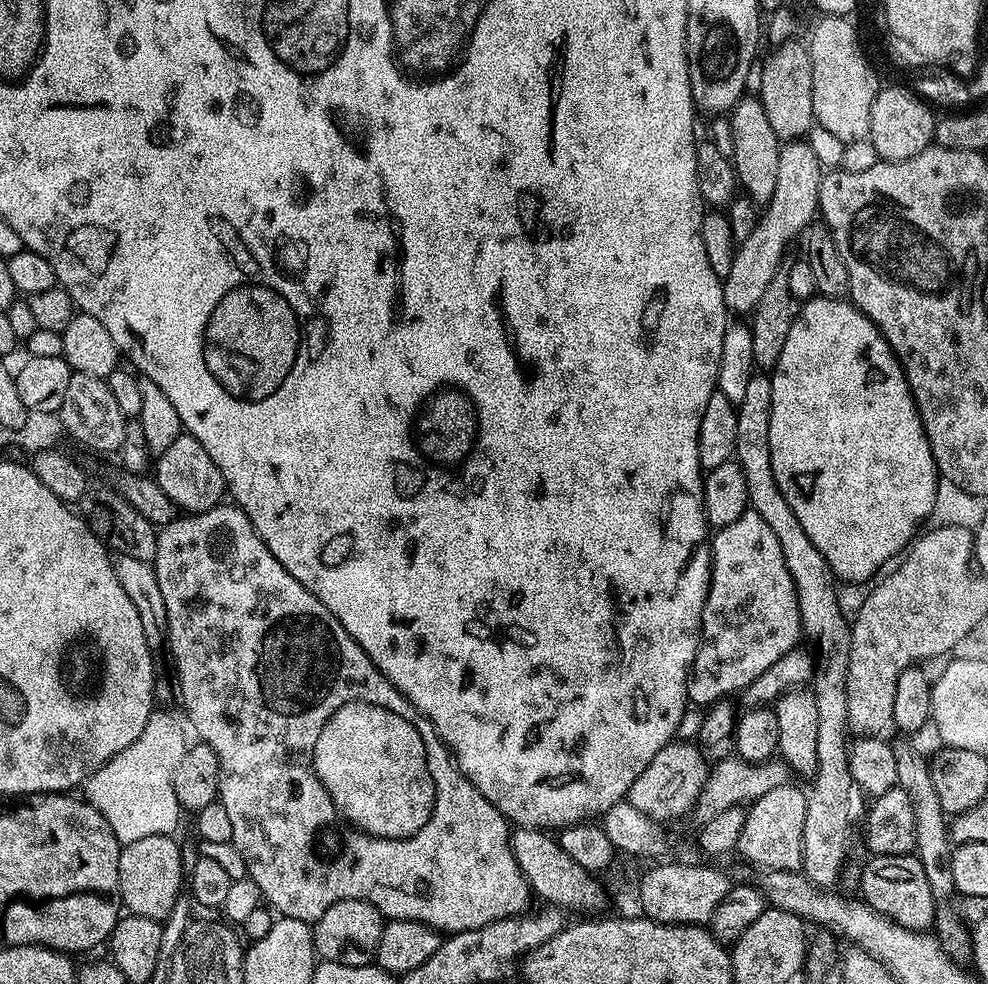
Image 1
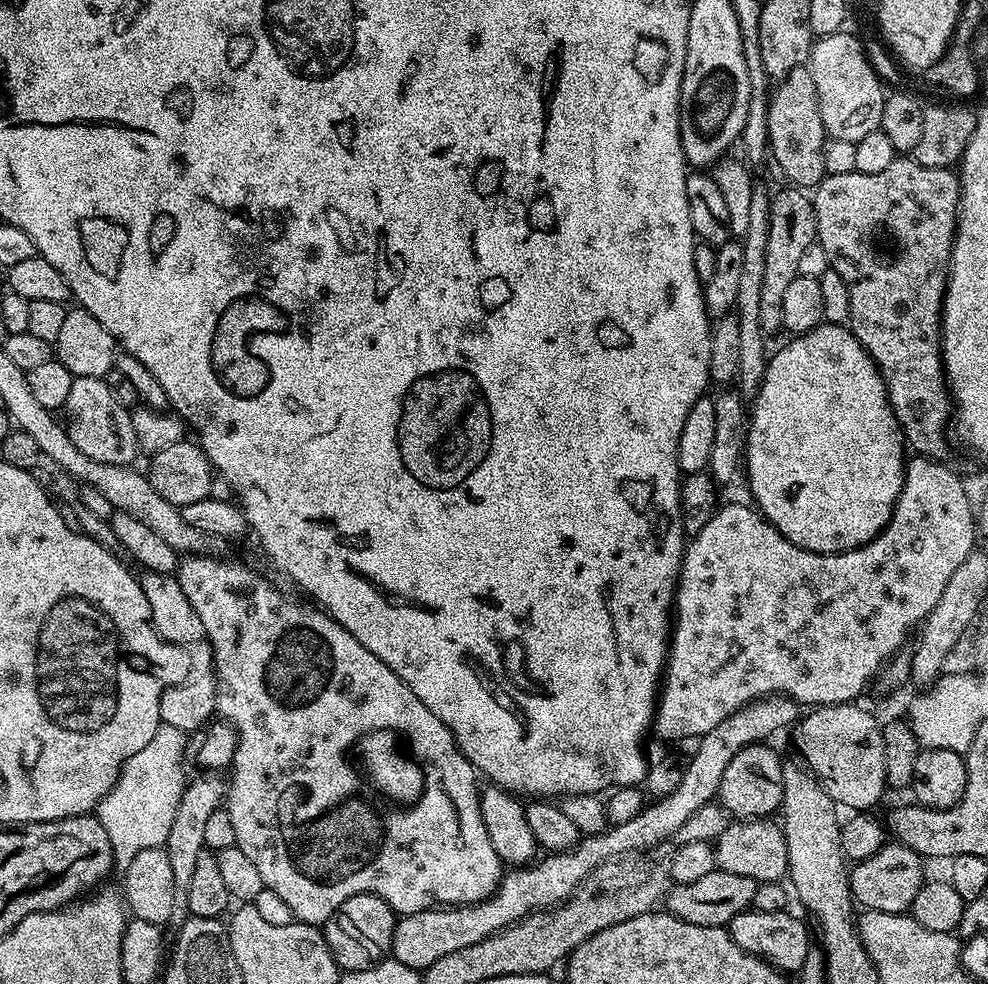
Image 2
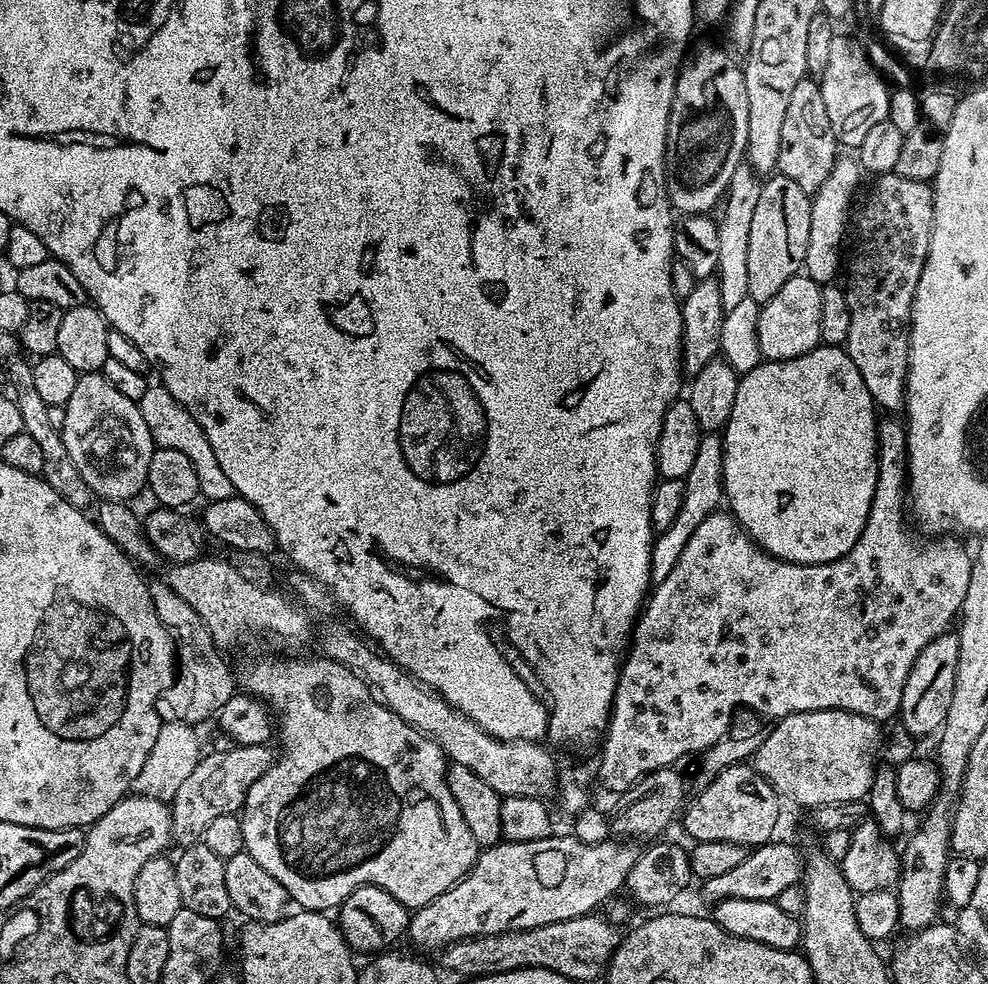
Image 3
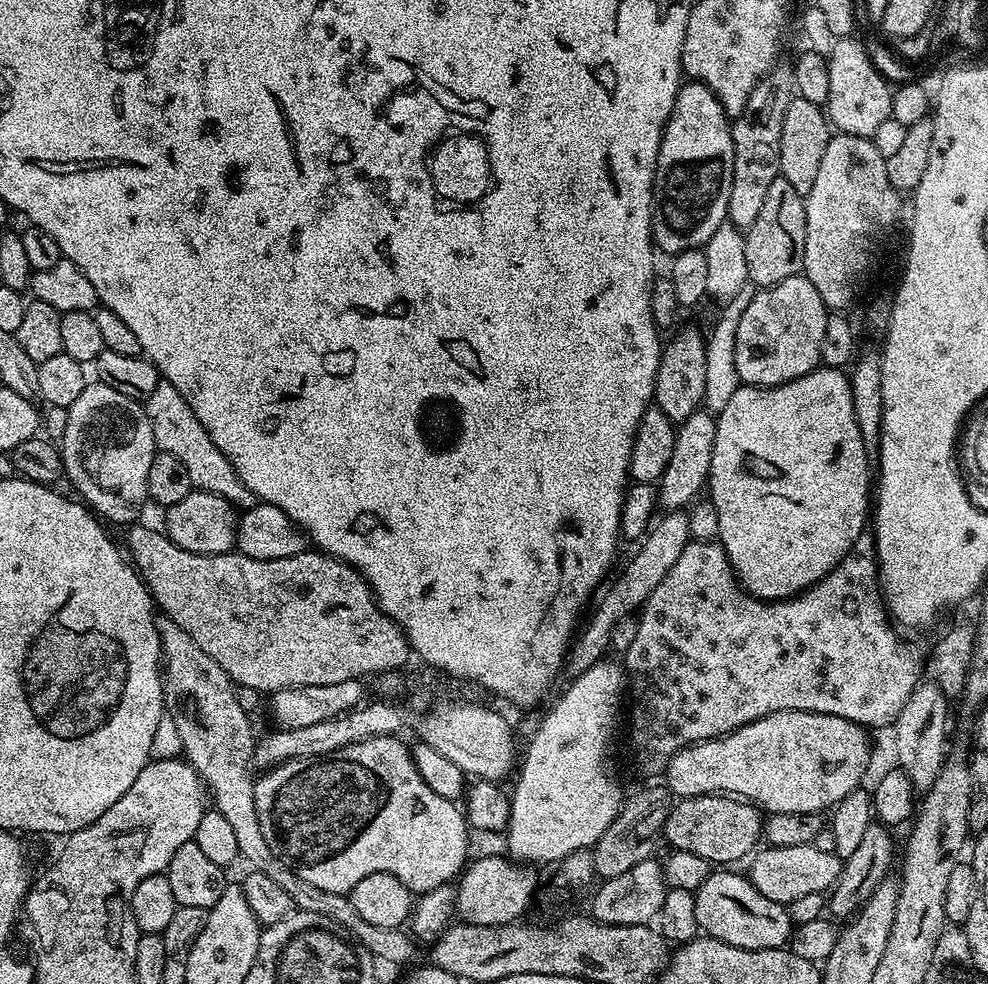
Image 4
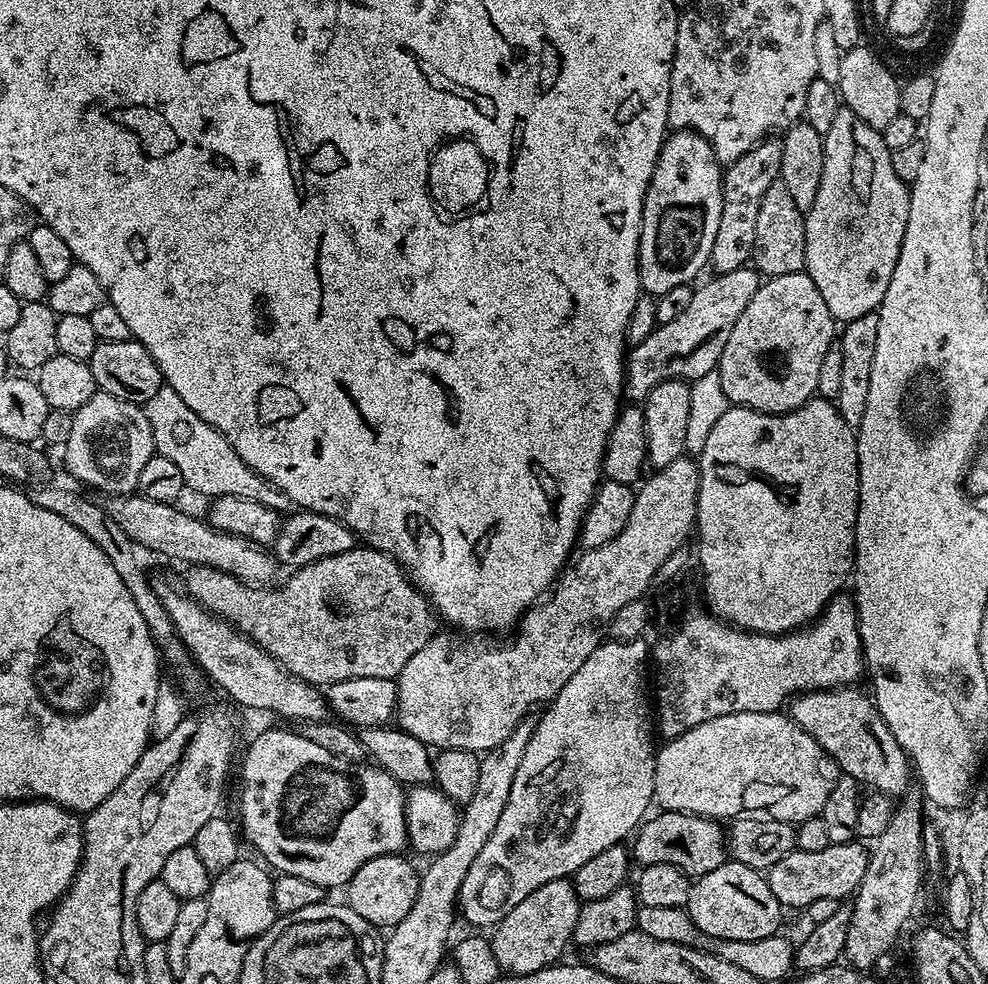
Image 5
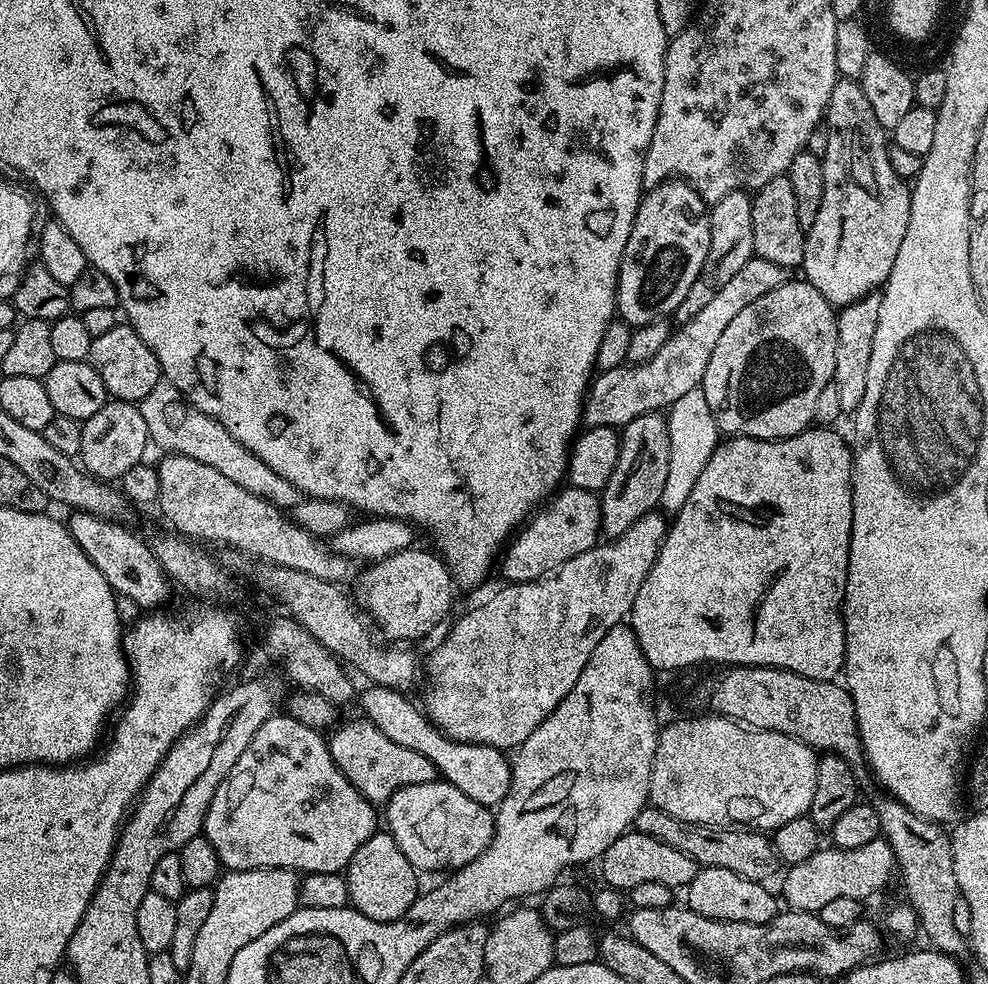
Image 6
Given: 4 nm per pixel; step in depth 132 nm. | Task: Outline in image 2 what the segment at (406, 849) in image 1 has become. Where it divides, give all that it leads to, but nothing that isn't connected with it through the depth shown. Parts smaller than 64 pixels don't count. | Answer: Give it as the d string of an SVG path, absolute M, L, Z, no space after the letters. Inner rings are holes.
M208 554L185 555L179 561L174 575L193 606L194 613L202 620L205 638L212 648L212 664L216 678L215 715L221 721L231 724L232 729L236 731L236 753L230 769L232 780L230 776L230 783L226 788L226 807L234 825L236 847L242 850L242 854L246 854L246 858L250 858L250 862L254 862L254 866L258 866L258 874L262 874L265 889L269 893L272 891L296 915L293 917L299 923L317 926L325 924L330 914L334 914L334 910L342 906L342 902L346 902L346 898L358 894L374 894L382 898L391 906L393 912L400 916L409 916L433 906L476 904L477 901L491 896L500 885L502 861L498 858L498 854L494 854L494 846L490 843L490 837L486 835L486 826L482 822L481 789L476 788L478 773L469 760L460 753L460 747L452 737L451 730L441 720L434 718L434 714L430 714L426 706L422 706L414 690L410 690L410 686L406 686L406 682L402 682L402 678L398 678L398 674L394 674L394 670L390 670L390 666L386 666L382 658L370 654L370 650L366 650L366 646L362 646L362 642L358 642L354 634L345 630L327 612L311 603L302 604L294 597L287 596L282 589L275 588L260 573L254 572L240 562L218 560L204 555ZM377 728L386 728L399 734L406 744L408 739L407 747L411 755L424 770L424 789L415 804L411 806L403 808L384 798L372 800L371 794L364 789L365 781L357 765L355 763L352 765L348 761L348 751L351 748L353 751L354 743L360 736L366 731L375 731Z

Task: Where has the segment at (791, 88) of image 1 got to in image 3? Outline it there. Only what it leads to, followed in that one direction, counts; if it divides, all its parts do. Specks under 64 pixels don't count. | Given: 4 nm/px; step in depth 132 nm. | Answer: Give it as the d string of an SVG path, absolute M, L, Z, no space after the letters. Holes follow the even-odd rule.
M806 78L794 86L786 119L782 125L782 150L778 150L776 163L779 175L791 178L802 190L815 194L829 177L831 168L838 159L838 141L822 103L822 90L815 79Z

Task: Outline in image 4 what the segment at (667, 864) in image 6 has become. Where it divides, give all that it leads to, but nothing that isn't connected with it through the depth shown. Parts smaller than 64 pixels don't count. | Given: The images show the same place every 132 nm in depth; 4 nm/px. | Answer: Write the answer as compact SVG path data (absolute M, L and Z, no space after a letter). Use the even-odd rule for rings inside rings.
M731 794L686 796L671 805L662 836L668 839L669 849L690 850L690 854L706 858L712 866L732 866L761 843L764 824L761 809Z

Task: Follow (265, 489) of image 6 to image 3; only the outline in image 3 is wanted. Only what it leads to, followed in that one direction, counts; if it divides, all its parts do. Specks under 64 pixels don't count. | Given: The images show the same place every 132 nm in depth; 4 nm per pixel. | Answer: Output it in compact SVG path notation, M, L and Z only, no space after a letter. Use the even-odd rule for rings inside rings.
M149 383L146 394L142 394L139 400L140 413L146 422L146 430L150 430L152 442L156 448L165 448L166 450L178 450L194 462L196 471L200 473L200 487L205 501L222 500L236 495L234 482L226 478L226 473L218 463L218 457L214 455L214 449L210 447L210 438L202 434L202 426L190 418L187 410L170 394L170 390L164 388L163 383Z

